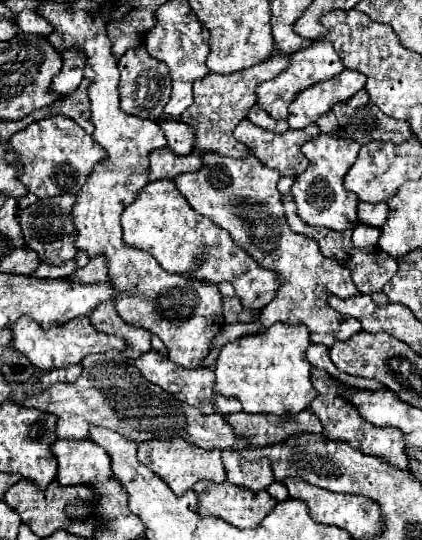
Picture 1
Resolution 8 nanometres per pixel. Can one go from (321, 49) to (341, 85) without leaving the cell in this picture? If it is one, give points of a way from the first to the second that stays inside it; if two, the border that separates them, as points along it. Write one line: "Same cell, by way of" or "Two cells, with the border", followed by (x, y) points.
Two cells, with the border (287, 119), (288, 106), (294, 101), (298, 92), (305, 90), (316, 82), (336, 77), (345, 68)

